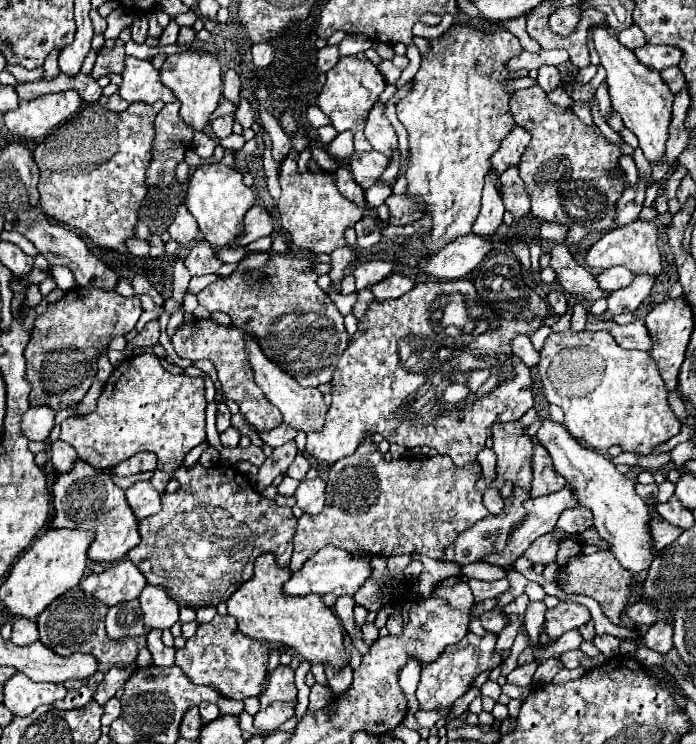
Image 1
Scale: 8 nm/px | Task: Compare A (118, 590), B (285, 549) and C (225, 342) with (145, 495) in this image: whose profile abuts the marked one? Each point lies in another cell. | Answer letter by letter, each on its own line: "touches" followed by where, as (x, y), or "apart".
A: apart
B: touches (156, 512)
C: apart

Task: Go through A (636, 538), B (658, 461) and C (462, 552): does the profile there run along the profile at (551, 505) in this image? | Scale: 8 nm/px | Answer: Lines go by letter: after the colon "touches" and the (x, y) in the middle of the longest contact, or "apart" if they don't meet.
A: touches (573, 493)
B: apart
C: touches (524, 508)

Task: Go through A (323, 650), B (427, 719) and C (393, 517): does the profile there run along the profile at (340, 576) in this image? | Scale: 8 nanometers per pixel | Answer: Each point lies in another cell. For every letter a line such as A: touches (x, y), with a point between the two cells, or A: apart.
A: touches (295, 595)
B: apart
C: touches (319, 549)

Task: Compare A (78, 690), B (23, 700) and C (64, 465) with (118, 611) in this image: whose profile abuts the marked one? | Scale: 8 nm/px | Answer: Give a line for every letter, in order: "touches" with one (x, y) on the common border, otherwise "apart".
A: apart
B: apart
C: apart

